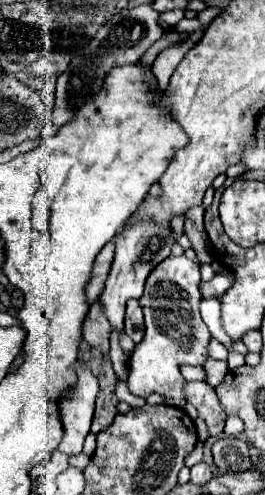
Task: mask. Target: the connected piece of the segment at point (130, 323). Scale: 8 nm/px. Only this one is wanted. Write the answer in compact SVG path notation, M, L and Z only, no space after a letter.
M138 300L126 302L126 316L124 316L124 332L138 344L144 336L144 316Z

